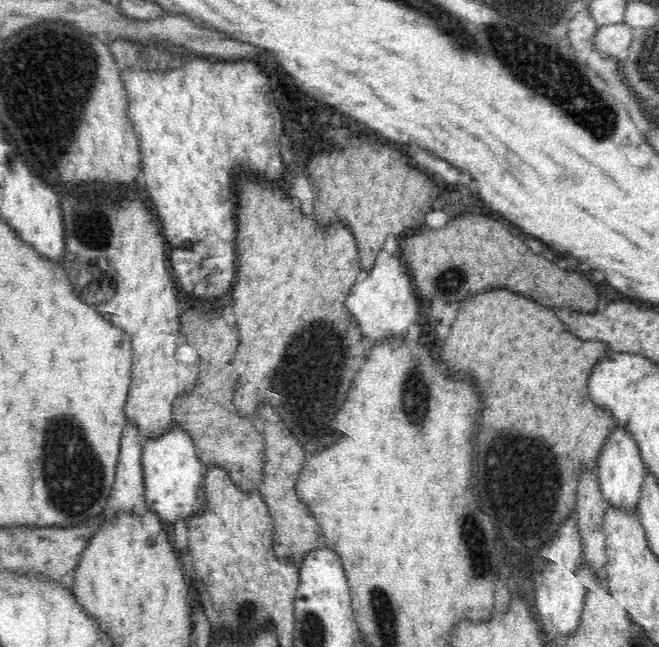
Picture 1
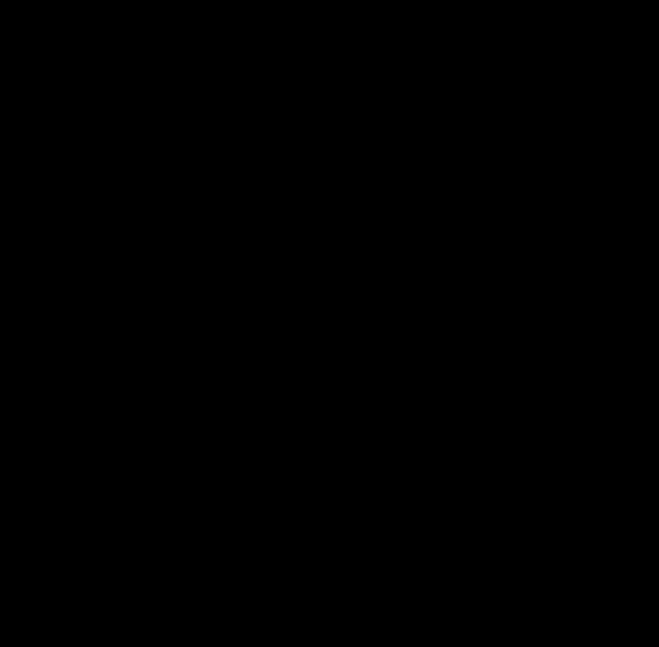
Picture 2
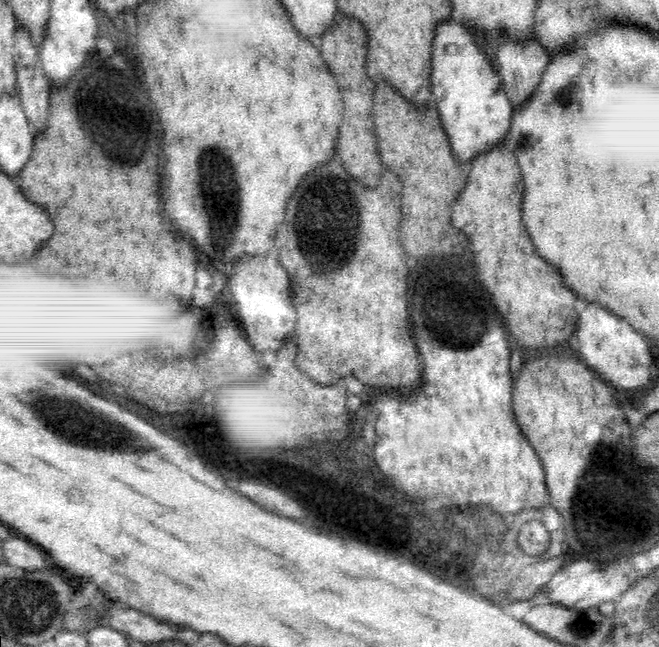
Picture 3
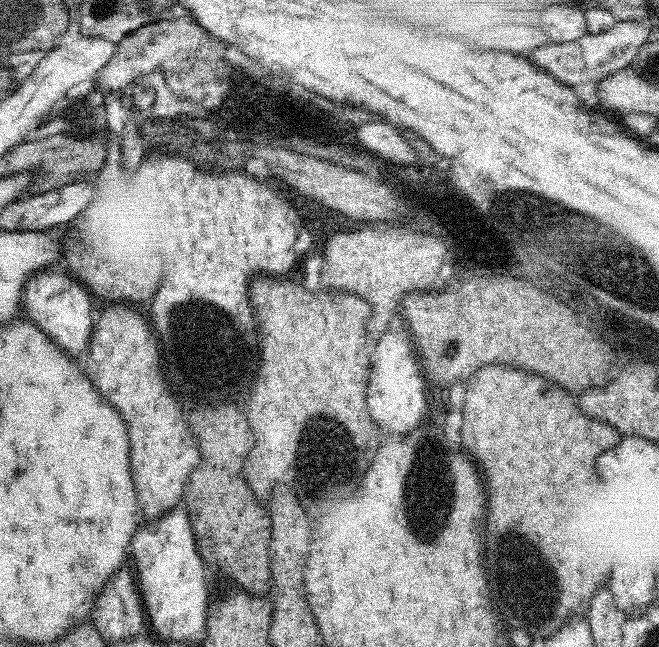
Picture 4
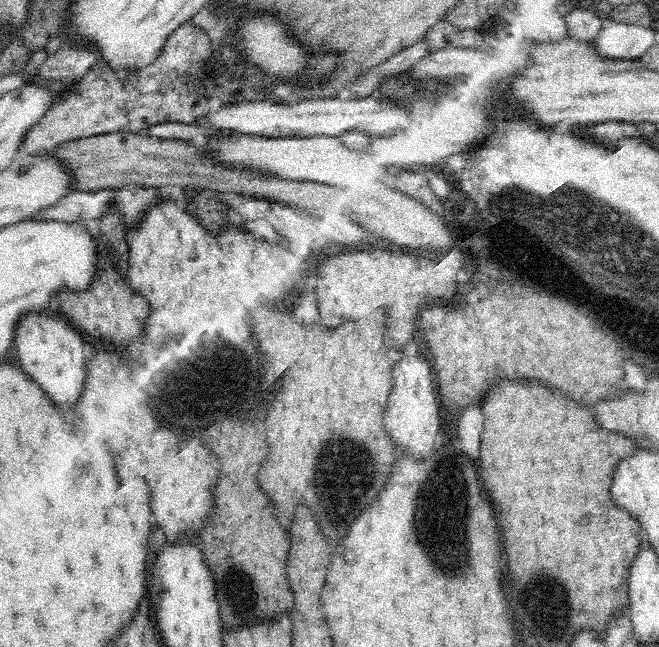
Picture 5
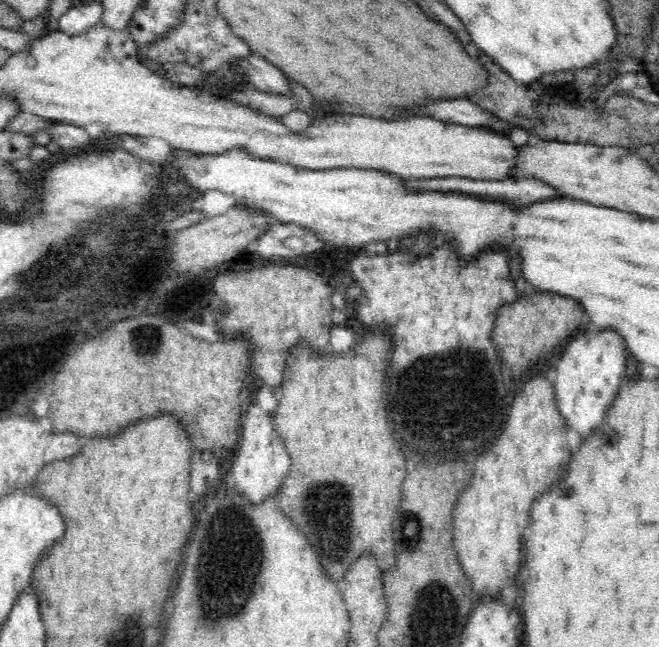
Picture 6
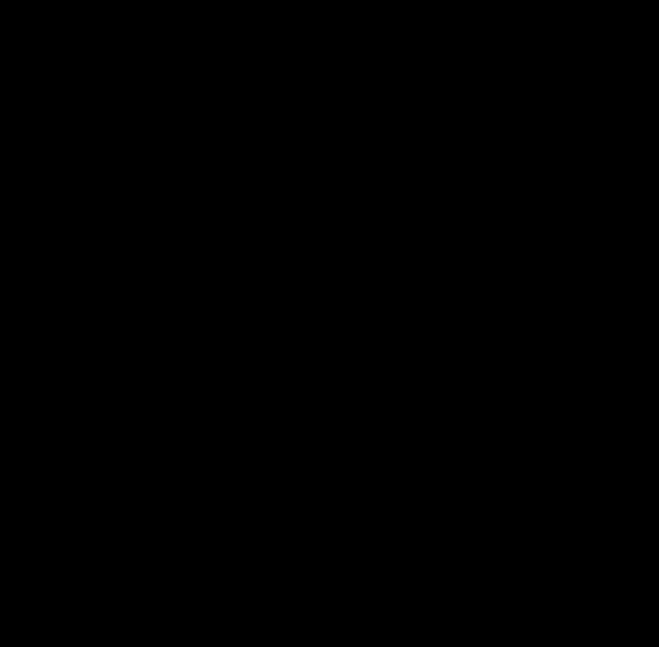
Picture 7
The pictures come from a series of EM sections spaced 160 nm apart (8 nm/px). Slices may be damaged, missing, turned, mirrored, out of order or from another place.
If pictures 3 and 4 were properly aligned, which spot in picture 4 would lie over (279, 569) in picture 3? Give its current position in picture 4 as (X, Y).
(402, 84)

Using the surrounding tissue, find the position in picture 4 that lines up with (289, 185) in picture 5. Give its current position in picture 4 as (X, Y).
(304, 173)

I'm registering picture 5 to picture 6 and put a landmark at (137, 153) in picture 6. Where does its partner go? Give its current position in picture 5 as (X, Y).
(515, 156)

